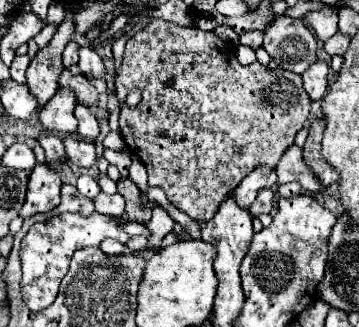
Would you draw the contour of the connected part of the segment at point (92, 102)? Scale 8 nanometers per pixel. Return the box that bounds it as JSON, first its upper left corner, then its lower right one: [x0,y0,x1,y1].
[60,71,98,107]

